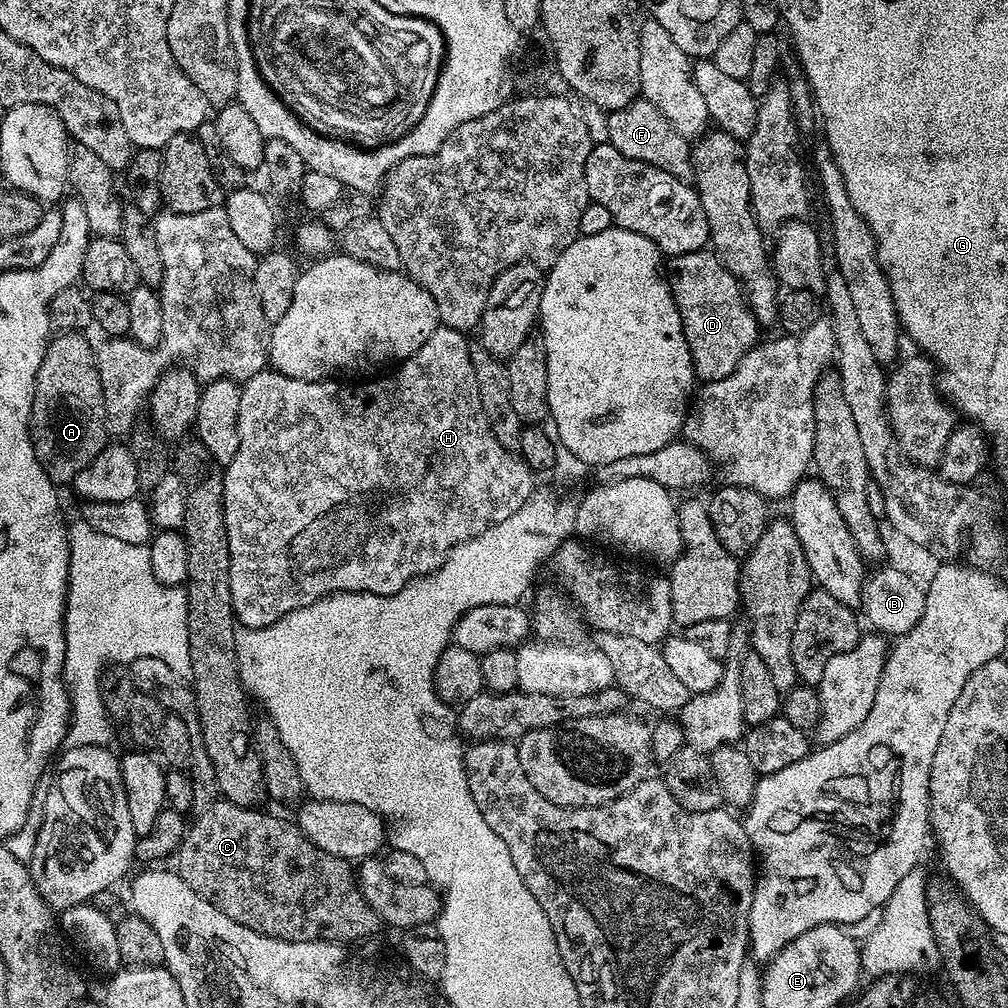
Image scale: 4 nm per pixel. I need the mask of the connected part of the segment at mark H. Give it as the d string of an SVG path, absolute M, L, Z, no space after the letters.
M438 326L434 330L434 334L430 334L430 338L426 338L426 342L422 342L422 346L417 352L397 367L400 368L397 372L392 372L389 376L382 377L381 380L368 380L365 384L339 384L339 379L336 378L299 380L298 378L290 378L286 374L275 370L259 372L254 374L249 380L243 381L240 390L240 401L238 402L238 454L234 454L232 461L224 468L224 521L226 522L226 538L228 539L228 549L230 550L232 608L236 611L237 621L244 628L265 628L276 620L281 620L286 614L290 614L299 608L310 606L324 596L331 596L334 592L373 592L379 596L394 594L406 587L416 577L427 576L429 572L436 571L444 563L445 558L448 557L450 549L462 542L466 542L470 538L480 536L482 530L502 522L505 518L510 518L510 514L514 514L514 510L518 510L518 506L522 506L530 499L534 491L534 485L532 485L534 473L532 469L523 460L517 458L500 445L498 438L494 438L492 427L489 426L482 414L478 382L475 381L474 366L470 362L470 341L468 339L469 337L463 332L453 328Z

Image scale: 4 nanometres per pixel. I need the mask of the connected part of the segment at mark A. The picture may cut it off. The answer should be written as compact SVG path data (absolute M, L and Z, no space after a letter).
M84 332L53 335L48 341L34 386L28 433L32 436L40 465L57 486L71 485L82 470L89 468L110 440L106 430L102 382L96 365L96 348L86 337Z

